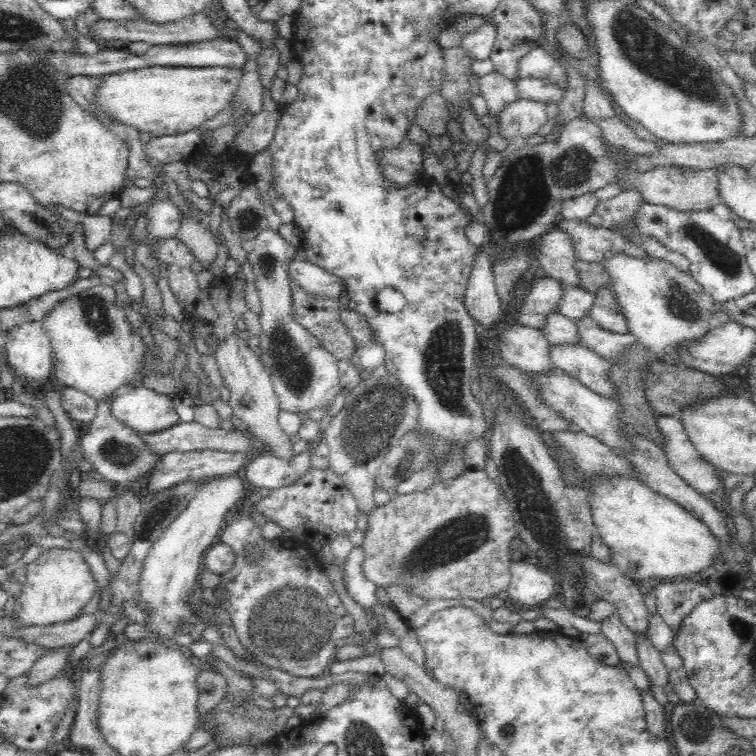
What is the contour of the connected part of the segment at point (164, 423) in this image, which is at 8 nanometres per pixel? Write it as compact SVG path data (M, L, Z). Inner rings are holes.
M143 385L130 387L114 396L110 401L110 414L138 432L158 432L179 421L172 397Z

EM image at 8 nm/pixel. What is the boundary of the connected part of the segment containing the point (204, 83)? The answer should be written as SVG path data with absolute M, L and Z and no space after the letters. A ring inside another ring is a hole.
M232 65L217 67L149 66L106 75L96 90L96 101L98 101L98 107L104 109L108 115L116 117L116 120L122 121L124 124L134 126L139 131L148 132L153 137L176 135L200 128L206 120L218 116L220 112L228 108L232 98L236 96L241 76L242 68L232 67Z

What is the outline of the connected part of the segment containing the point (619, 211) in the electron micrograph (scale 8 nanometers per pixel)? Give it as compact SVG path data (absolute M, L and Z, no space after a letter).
M622 191L617 196L598 204L596 210L585 220L592 228L616 224L628 224L644 199L636 191Z

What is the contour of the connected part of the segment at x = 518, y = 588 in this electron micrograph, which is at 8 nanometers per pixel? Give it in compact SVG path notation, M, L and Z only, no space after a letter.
M517 556L510 562L511 582L504 596L509 597L520 609L534 608L544 605L544 602L557 596L558 587L552 573L531 560L529 563L517 561Z

